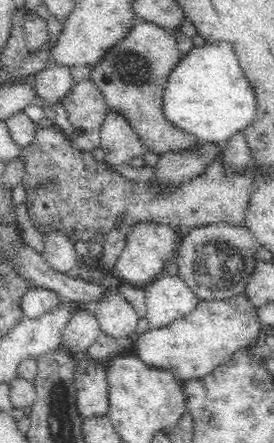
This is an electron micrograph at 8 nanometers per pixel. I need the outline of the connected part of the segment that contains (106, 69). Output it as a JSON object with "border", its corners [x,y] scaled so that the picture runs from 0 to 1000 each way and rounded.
{"border":[[[515,47],[489,52],[467,77],[332,153],[328,181],[365,201],[398,248],[442,253],[555,359],[599,343],[675,341],[737,323],[704,302],[609,275],[588,246],[591,208],[606,201],[635,149],[664,129],[628,70]]]}

